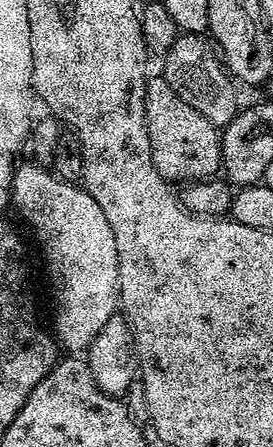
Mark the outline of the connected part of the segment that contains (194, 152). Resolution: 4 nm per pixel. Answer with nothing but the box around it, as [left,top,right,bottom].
[146,76,222,183]

